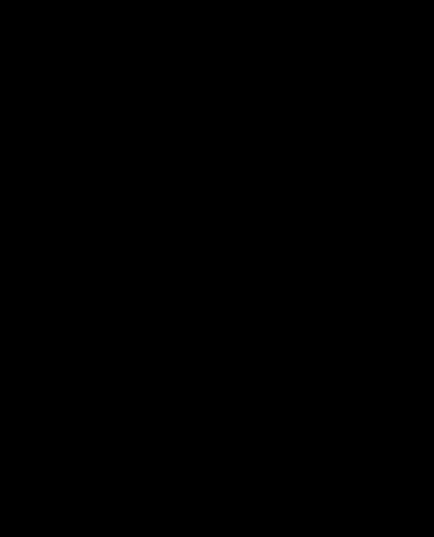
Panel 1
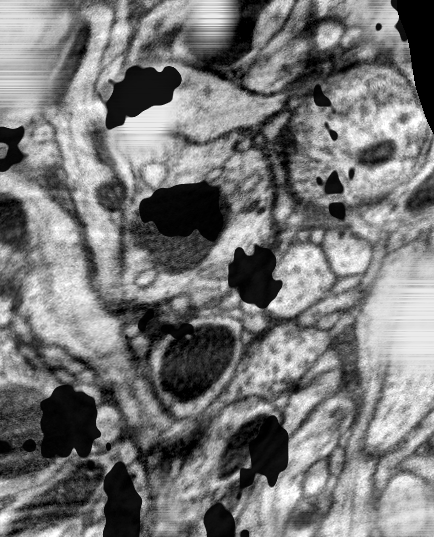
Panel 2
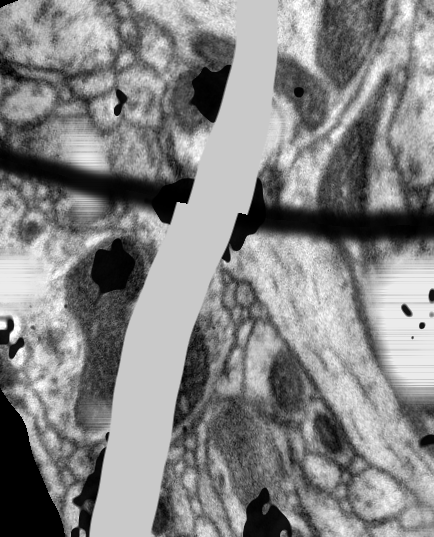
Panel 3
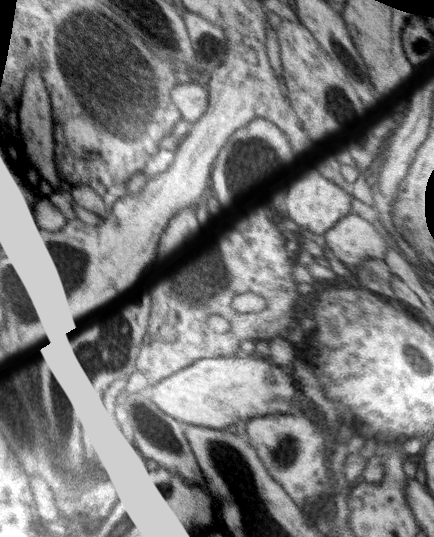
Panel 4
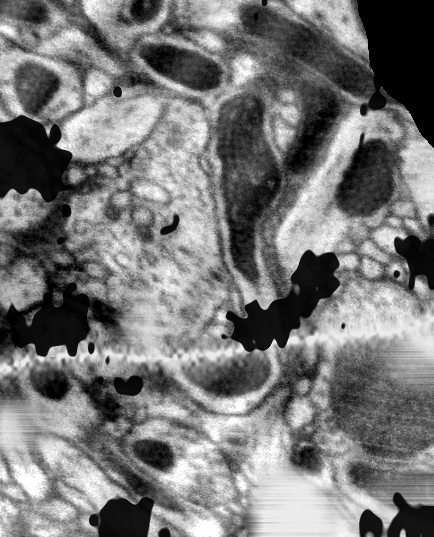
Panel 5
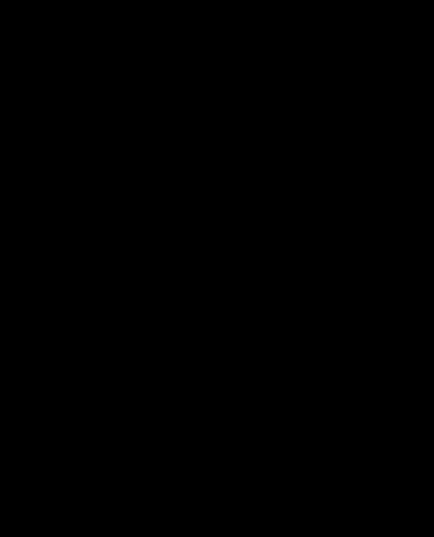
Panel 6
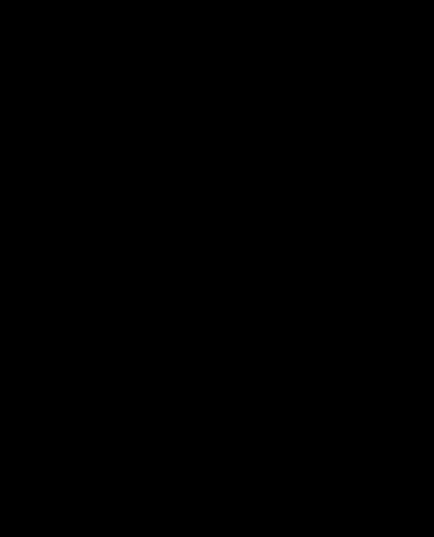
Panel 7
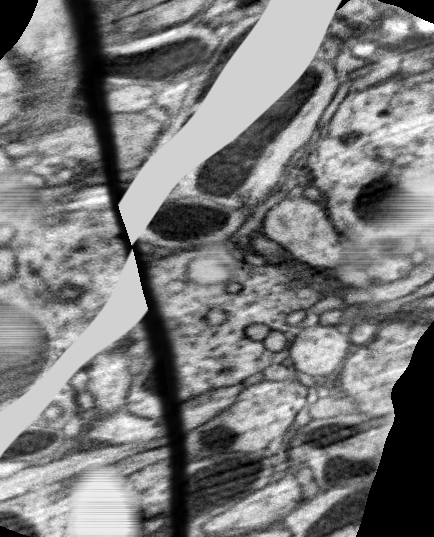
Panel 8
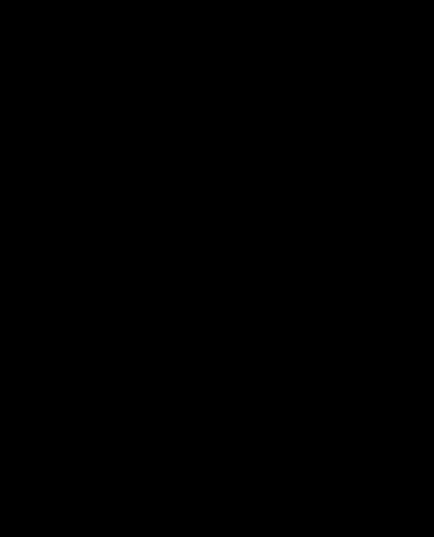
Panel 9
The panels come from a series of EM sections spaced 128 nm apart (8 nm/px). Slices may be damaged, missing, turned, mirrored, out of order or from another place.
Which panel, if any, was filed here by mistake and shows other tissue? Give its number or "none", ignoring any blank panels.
3

